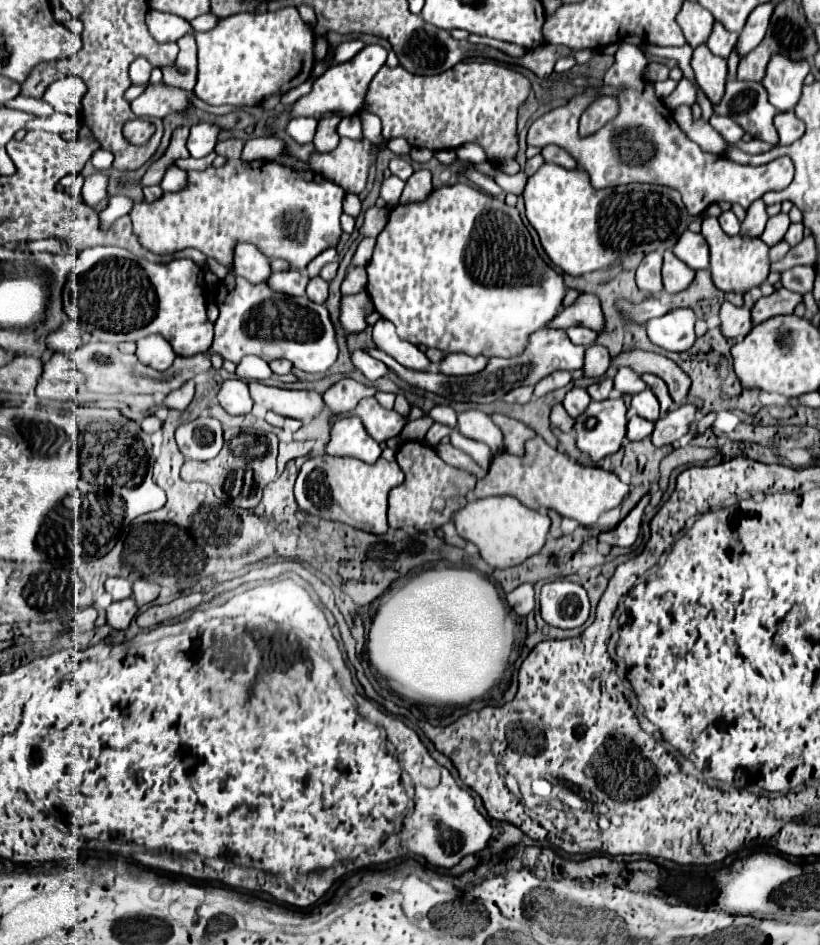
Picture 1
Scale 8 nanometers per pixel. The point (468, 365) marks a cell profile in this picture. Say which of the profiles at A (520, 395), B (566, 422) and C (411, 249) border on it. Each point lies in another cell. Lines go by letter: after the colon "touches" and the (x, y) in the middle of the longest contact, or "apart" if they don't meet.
A: apart
B: apart
C: touches (468, 354)

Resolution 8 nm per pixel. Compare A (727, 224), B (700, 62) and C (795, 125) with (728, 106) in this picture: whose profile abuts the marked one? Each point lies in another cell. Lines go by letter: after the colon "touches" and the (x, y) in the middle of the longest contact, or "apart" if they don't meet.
A: apart
B: touches (723, 95)
C: touches (775, 128)

